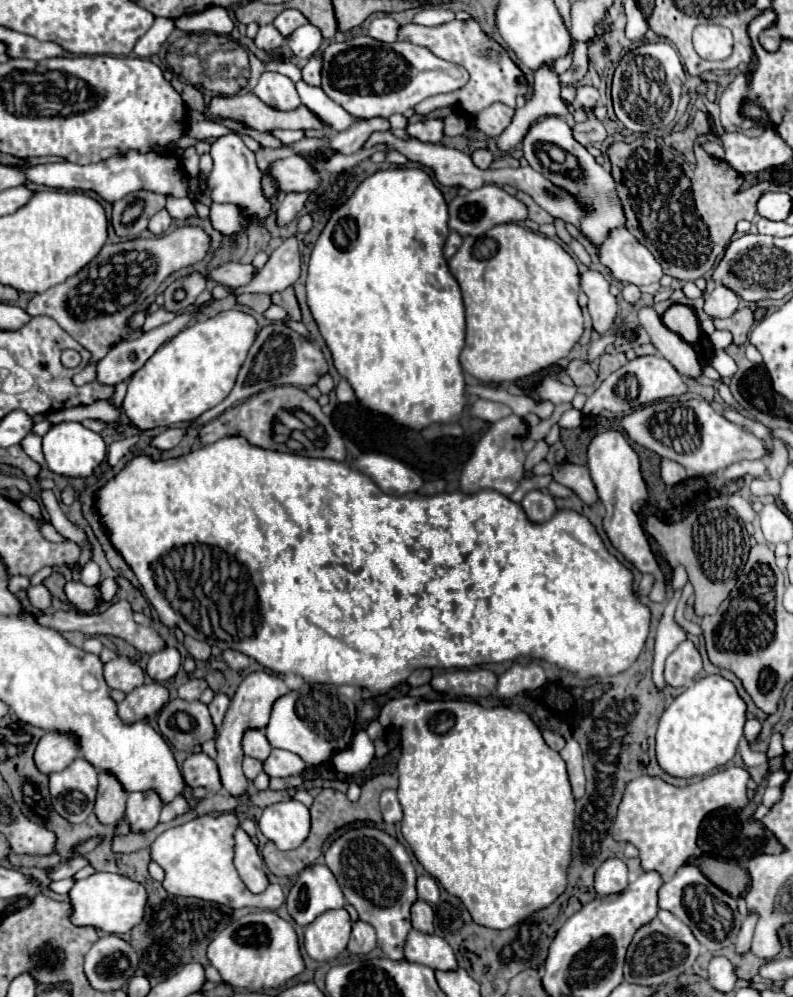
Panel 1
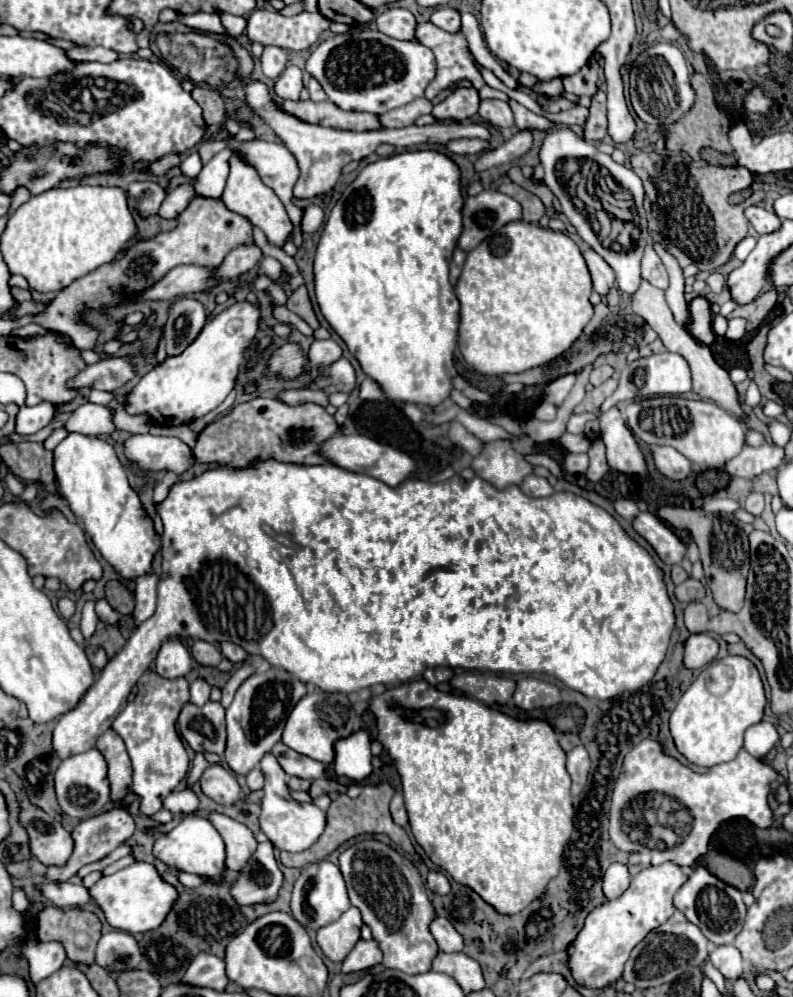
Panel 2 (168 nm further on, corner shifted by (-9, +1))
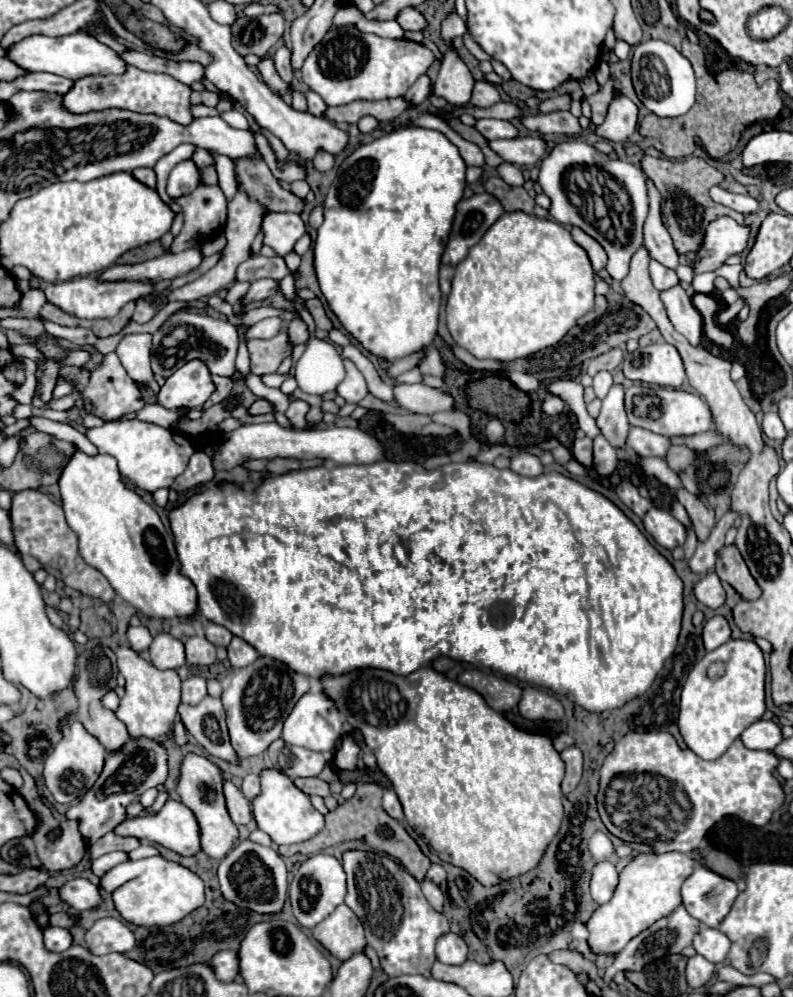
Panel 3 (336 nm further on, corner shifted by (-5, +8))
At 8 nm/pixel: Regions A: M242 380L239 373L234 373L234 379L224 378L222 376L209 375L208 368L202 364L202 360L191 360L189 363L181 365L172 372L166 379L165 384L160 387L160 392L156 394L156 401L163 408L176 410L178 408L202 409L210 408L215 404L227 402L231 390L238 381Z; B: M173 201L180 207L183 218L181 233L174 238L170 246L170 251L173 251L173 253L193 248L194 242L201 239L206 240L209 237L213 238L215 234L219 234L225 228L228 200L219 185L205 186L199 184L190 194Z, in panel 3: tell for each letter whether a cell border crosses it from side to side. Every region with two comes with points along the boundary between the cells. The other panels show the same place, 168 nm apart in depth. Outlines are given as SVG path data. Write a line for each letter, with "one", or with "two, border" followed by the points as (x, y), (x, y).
A: two, border (212, 377), (212, 392), (202, 404), (202, 408)
B: one

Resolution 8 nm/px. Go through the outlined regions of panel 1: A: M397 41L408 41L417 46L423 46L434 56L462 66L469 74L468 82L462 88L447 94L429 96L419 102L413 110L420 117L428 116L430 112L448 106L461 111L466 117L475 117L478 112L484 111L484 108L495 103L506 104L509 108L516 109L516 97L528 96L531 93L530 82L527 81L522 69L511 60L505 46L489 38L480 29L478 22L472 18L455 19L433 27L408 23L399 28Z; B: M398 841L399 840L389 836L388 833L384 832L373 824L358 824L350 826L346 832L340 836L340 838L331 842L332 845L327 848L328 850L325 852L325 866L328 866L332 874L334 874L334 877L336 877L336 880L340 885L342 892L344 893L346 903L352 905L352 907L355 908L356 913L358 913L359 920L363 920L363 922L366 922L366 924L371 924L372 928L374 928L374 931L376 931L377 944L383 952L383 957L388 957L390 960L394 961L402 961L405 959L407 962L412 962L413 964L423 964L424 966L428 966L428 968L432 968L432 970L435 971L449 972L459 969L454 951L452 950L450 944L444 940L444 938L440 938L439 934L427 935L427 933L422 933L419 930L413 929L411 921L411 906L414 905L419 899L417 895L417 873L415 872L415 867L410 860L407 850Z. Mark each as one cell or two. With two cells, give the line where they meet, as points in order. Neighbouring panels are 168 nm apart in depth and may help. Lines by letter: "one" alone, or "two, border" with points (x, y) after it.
A: one
B: two, border (413, 929), (404, 940), (403, 954), (405, 958)

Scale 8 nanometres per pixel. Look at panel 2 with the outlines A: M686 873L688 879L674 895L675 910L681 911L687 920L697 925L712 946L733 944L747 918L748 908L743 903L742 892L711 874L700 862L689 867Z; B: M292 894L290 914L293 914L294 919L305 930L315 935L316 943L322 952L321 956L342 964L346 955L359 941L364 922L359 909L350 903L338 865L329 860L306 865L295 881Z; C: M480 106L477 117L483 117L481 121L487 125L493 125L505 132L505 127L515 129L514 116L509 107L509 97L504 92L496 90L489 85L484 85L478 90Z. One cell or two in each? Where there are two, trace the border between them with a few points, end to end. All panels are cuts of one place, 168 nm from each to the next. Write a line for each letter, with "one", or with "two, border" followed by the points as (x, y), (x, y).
A: one
B: two, border (351, 906), (335, 920), (321, 926), (313, 933)
C: two, border (480, 102), (483, 99), (497, 98), (507, 103)

